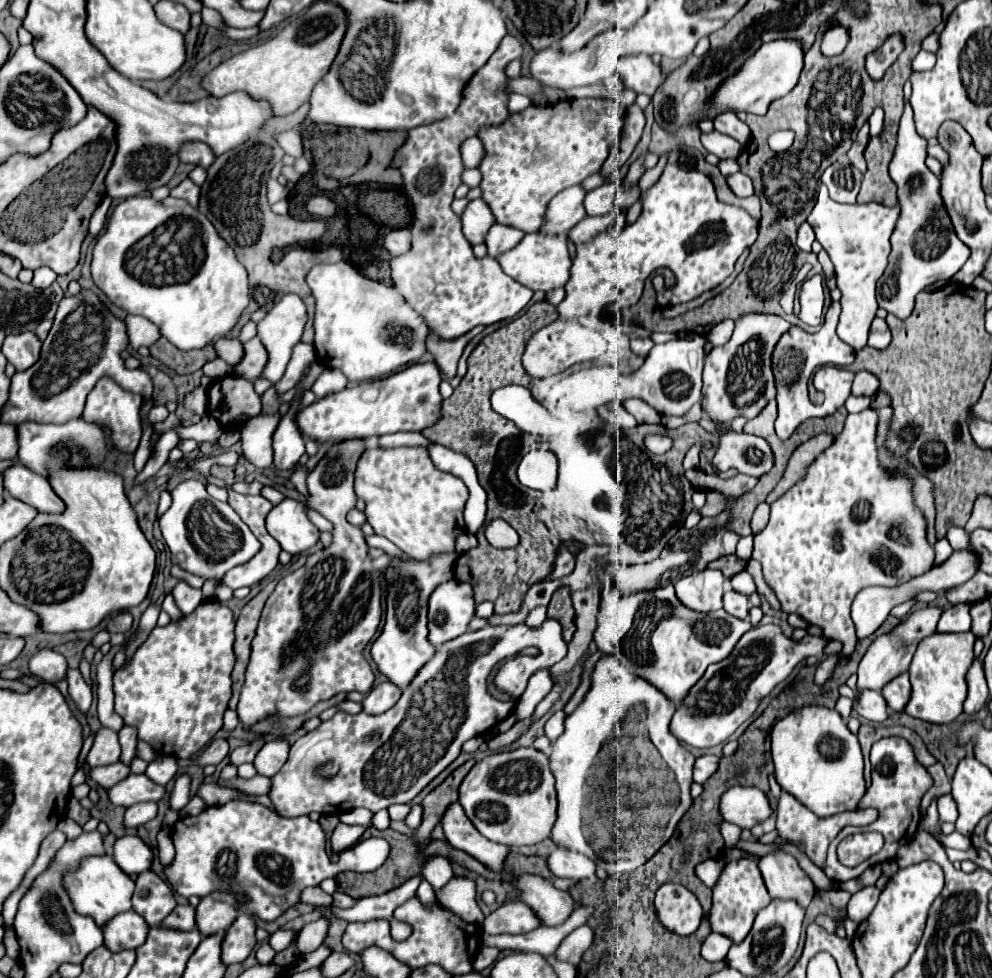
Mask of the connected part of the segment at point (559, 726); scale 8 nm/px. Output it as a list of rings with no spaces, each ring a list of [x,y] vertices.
[[[557,711],[545,725],[545,735],[553,741],[557,741],[557,737],[561,737],[561,731],[565,731],[565,713]]]

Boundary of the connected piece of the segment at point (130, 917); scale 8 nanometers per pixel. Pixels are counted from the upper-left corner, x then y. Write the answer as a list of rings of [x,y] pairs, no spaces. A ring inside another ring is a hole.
[[[135,911],[121,913],[113,917],[103,929],[105,947],[111,949],[113,953],[123,949],[137,949],[139,945],[145,943],[149,929],[151,925],[145,925],[145,919],[139,913]]]

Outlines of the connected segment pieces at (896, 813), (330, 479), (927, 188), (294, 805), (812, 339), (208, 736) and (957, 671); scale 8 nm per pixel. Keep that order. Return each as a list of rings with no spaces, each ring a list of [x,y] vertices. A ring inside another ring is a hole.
[[[885,737],[885,739],[879,739],[873,749],[871,749],[871,765],[873,765],[873,783],[871,787],[867,789],[863,801],[861,801],[861,807],[875,807],[879,811],[879,817],[877,821],[873,821],[871,825],[865,825],[865,827],[845,827],[829,845],[829,853],[827,853],[827,865],[825,865],[825,873],[829,879],[837,881],[837,883],[843,883],[843,881],[849,881],[849,879],[857,879],[867,867],[875,865],[875,863],[883,863],[883,861],[889,861],[889,859],[895,859],[897,855],[897,849],[899,849],[899,841],[903,841],[905,833],[909,831],[909,827],[919,821],[919,805],[921,805],[921,799],[923,795],[927,793],[927,789],[933,785],[933,779],[929,777],[929,771],[927,767],[923,767],[919,763],[919,759],[915,757],[915,751],[913,751],[913,745],[903,739],[903,737]],[[865,831],[877,831],[885,837],[885,845],[883,849],[873,855],[871,859],[859,863],[857,867],[843,867],[839,863],[839,859],[835,859],[835,849],[839,845],[841,839],[845,839],[847,835],[851,833],[865,833]]]
[[[345,441],[339,445],[331,445],[327,457],[307,475],[309,487],[309,507],[321,513],[325,519],[333,523],[333,541],[323,551],[317,551],[307,557],[307,563],[285,575],[271,597],[265,603],[257,635],[251,643],[251,661],[245,675],[245,685],[241,689],[239,699],[239,719],[245,731],[249,731],[255,723],[263,721],[269,715],[279,717],[295,717],[305,715],[313,705],[323,699],[331,699],[337,693],[369,693],[373,689],[375,675],[371,671],[369,661],[363,651],[377,633],[381,623],[381,599],[383,599],[383,573],[373,567],[369,557],[369,547],[359,527],[353,527],[345,521],[349,509],[355,507],[355,491],[353,491],[353,471],[355,463],[365,449],[365,441]]]
[[[905,103],[895,155],[889,165],[891,179],[897,183],[901,217],[891,237],[893,249],[889,255],[889,265],[877,283],[879,307],[899,319],[905,319],[913,313],[915,297],[919,291],[937,281],[951,281],[953,275],[969,259],[969,247],[961,243],[961,239],[953,231],[949,213],[945,213],[945,205],[941,203],[941,179],[933,175],[925,165],[927,141],[915,131],[913,109],[909,103]]]
[[[547,619],[539,631],[531,631],[527,625],[487,625],[481,631],[463,633],[437,647],[433,659],[417,673],[409,689],[403,691],[397,705],[389,711],[381,715],[367,715],[363,711],[347,715],[337,711],[337,715],[323,721],[319,729],[299,737],[283,769],[271,777],[271,801],[277,813],[283,817],[309,815],[311,811],[339,815],[355,807],[365,807],[375,813],[395,803],[413,801],[431,779],[457,759],[467,739],[483,735],[497,725],[501,721],[497,715],[507,717],[511,713],[527,687],[529,675],[513,675],[517,677],[517,695],[513,695],[510,703],[499,701],[489,693],[487,679],[495,663],[517,655],[529,645],[539,645],[541,649],[537,669],[549,667],[567,655],[561,625],[553,619]],[[327,761],[335,763],[333,777],[321,777],[319,773]]]
[[[831,303],[829,311],[825,315],[825,323],[821,325],[819,333],[805,333],[803,329],[793,327],[781,337],[781,341],[775,347],[773,373],[775,373],[775,381],[777,381],[777,391],[779,391],[779,395],[777,395],[779,417],[775,421],[775,431],[781,439],[787,439],[803,421],[813,419],[813,417],[833,415],[839,407],[845,405],[845,401],[825,401],[821,407],[815,407],[807,397],[807,379],[813,373],[813,369],[830,363],[835,366],[848,366],[855,360],[855,351],[837,337],[839,315],[841,315],[841,305]]]
[[[217,599],[203,601],[191,615],[171,621],[165,627],[155,627],[143,645],[133,653],[131,661],[119,667],[113,675],[115,711],[123,717],[125,725],[135,725],[139,739],[147,741],[155,753],[163,751],[179,759],[199,755],[223,727],[223,715],[231,701],[231,673],[235,665],[233,653],[233,611]]]
[[[933,633],[931,637],[919,643],[919,649],[911,661],[911,701],[905,707],[905,713],[929,723],[945,725],[955,721],[963,713],[963,701],[967,697],[965,673],[975,661],[973,653],[975,637],[971,633]]]

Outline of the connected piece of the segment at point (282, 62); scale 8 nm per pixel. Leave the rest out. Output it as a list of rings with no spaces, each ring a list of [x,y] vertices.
[[[317,1],[307,9],[307,13],[293,19],[277,37],[217,65],[217,69],[203,79],[203,85],[215,97],[233,91],[247,91],[257,99],[271,101],[277,117],[289,115],[309,99],[317,81],[329,73],[341,39],[345,37],[345,29],[347,13],[333,1]]]

